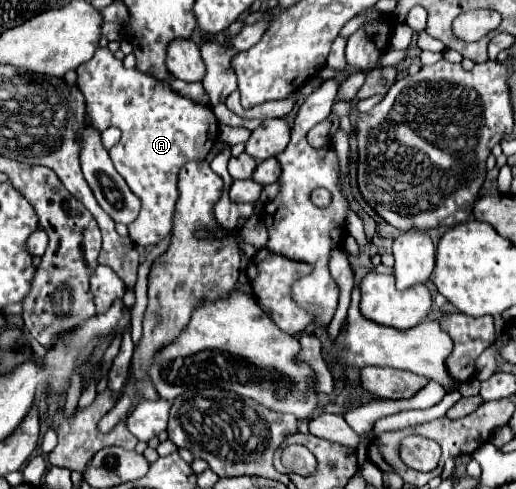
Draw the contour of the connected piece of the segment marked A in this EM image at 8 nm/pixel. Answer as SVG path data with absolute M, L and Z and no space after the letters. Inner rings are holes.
M103 47L95 51L93 59L89 59L77 69L77 75L79 75L77 87L85 95L87 117L91 125L97 127L99 131L107 127L121 129L121 139L115 147L109 149L109 157L117 173L127 181L129 189L141 199L141 213L137 221L129 225L129 235L141 247L157 245L165 235L171 233L171 227L173 227L173 211L175 211L175 201L179 197L177 175L185 163L204 160L211 151L211 147L217 143L219 139L217 117L213 115L213 109L209 105L199 105L199 103L195 105L195 101L175 93L167 83L157 81L149 75L143 75L137 69L125 69L123 63L115 59L109 49L103 49Z

